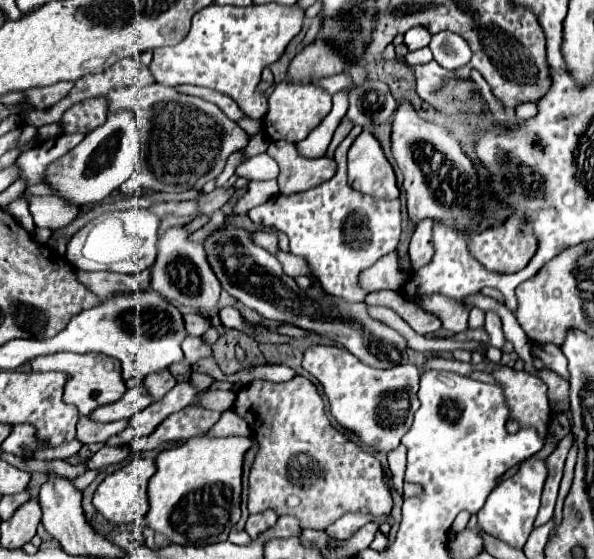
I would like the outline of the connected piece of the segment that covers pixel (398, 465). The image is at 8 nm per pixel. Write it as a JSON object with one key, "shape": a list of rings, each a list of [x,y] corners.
{"shape":[[[400,444],[395,450],[387,456],[389,469],[392,473],[392,481],[395,489],[403,497],[404,474],[407,463],[407,449]]]}

